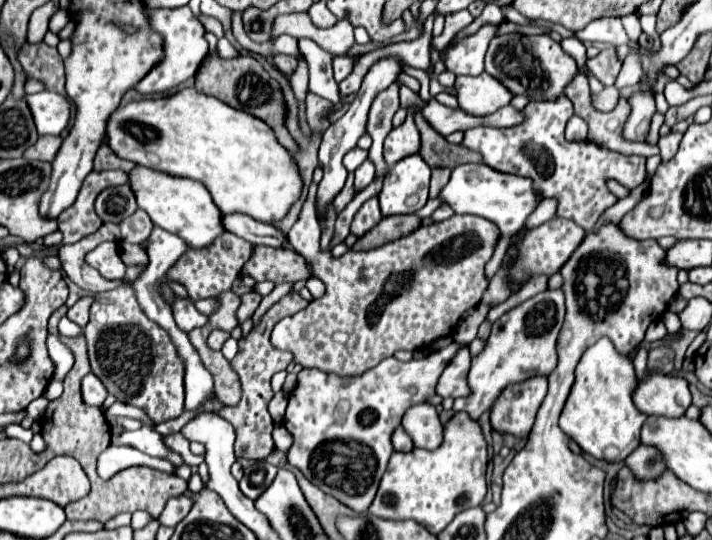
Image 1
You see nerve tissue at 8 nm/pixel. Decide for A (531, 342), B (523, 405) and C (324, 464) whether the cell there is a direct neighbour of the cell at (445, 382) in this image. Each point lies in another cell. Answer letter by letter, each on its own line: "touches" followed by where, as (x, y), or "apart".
A: touches (468, 382)
B: apart
C: touches (444, 368)

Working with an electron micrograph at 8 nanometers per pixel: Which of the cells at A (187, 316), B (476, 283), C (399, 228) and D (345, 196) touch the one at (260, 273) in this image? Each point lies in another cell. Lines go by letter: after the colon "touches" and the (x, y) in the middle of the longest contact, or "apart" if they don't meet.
A: apart
B: touches (301, 255)
C: apart
D: apart

